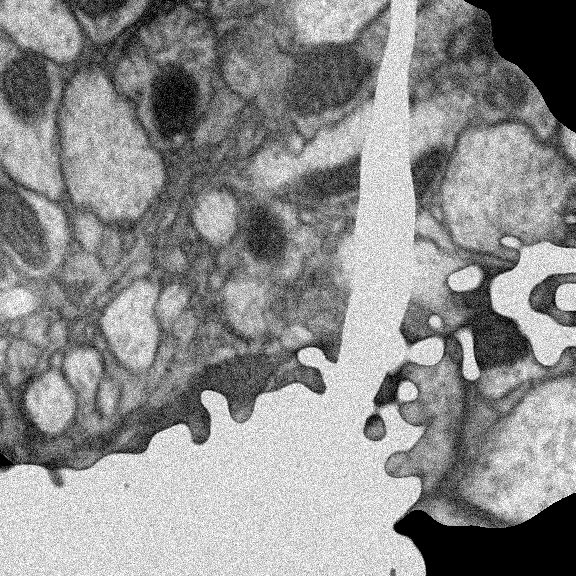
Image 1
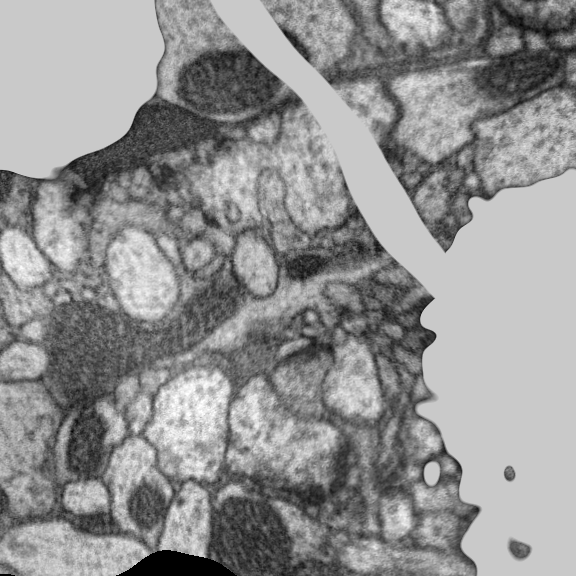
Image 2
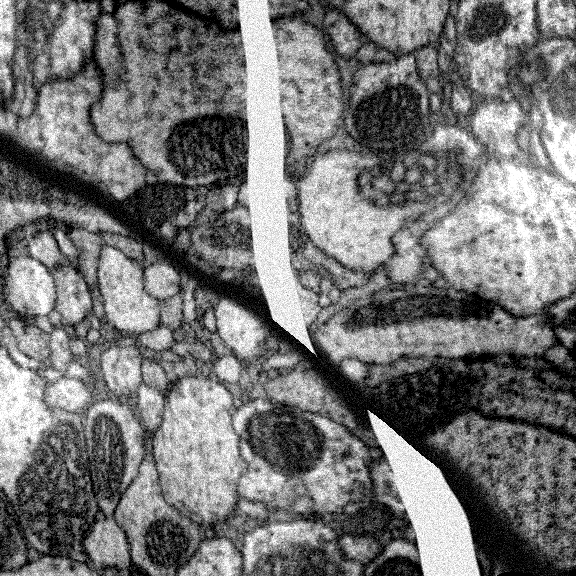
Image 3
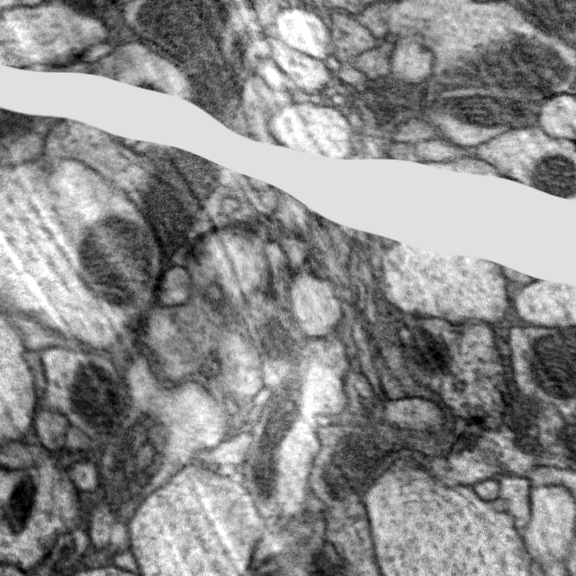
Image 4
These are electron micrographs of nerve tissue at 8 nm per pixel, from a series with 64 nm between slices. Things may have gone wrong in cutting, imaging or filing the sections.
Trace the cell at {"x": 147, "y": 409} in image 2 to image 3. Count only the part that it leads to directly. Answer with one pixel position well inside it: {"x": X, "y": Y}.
{"x": 151, "y": 402}

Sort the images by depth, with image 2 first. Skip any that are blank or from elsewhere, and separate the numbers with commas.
2, 4, 1, 3

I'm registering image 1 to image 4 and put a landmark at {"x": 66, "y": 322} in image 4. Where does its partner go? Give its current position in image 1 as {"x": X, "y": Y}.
{"x": 446, "y": 401}

